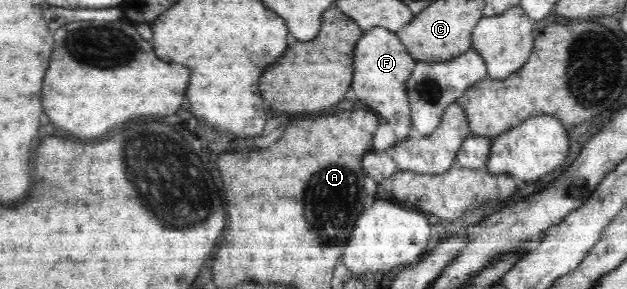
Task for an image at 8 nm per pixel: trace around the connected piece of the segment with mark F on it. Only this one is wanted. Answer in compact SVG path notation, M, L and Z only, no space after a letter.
M377 26L365 31L354 46L353 92L361 100L357 104L377 111L377 116L394 127L399 139L407 139L412 129L412 112L406 93L406 80L415 64L413 57L396 33Z

